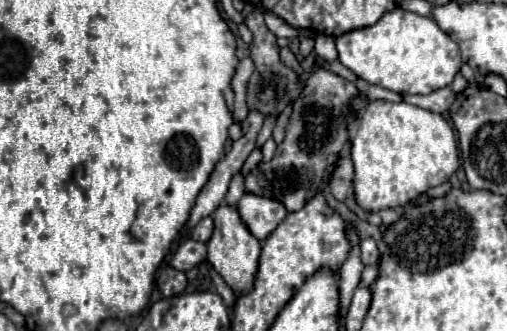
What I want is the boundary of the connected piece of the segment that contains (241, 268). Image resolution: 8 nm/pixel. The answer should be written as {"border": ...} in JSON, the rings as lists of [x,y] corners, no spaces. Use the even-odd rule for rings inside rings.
{"border":[[[220,205],[212,217],[214,217],[214,233],[212,239],[208,241],[208,261],[238,297],[246,295],[252,291],[254,275],[258,271],[260,241],[246,229],[246,225],[240,221],[240,215],[234,207]]]}

